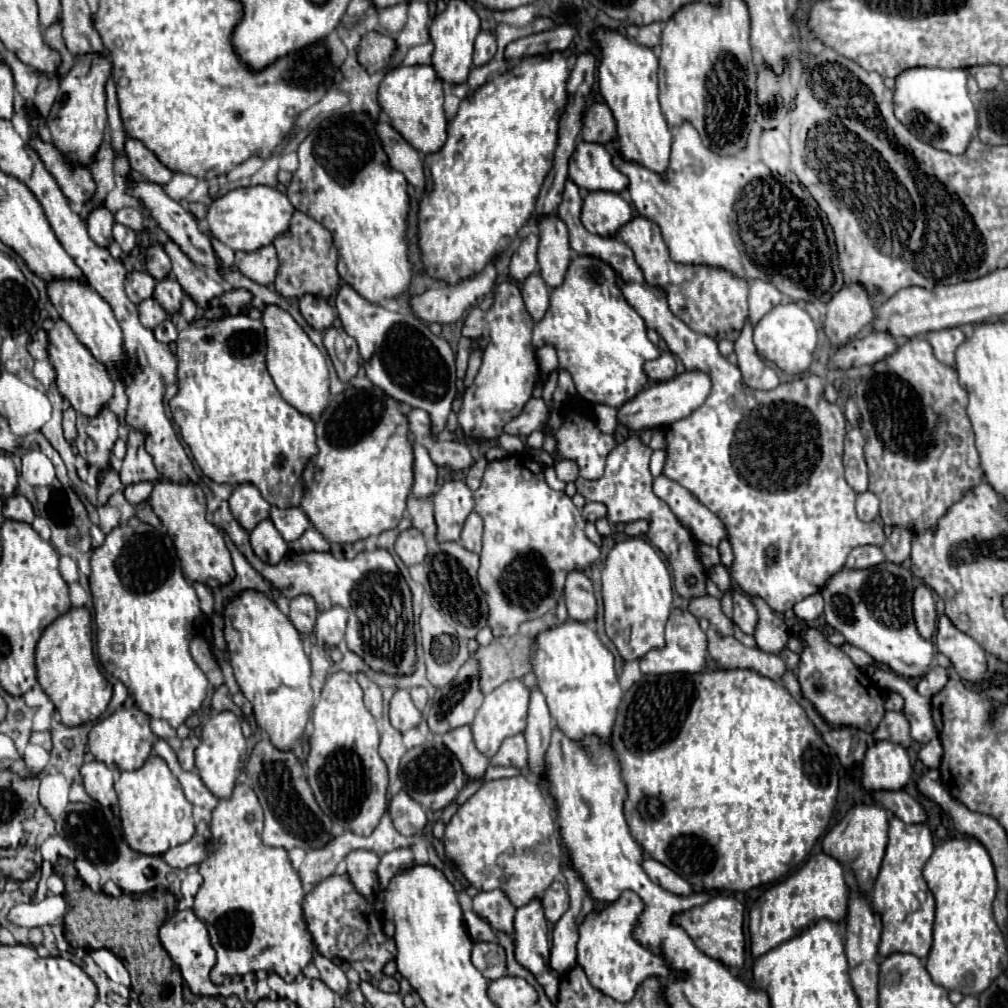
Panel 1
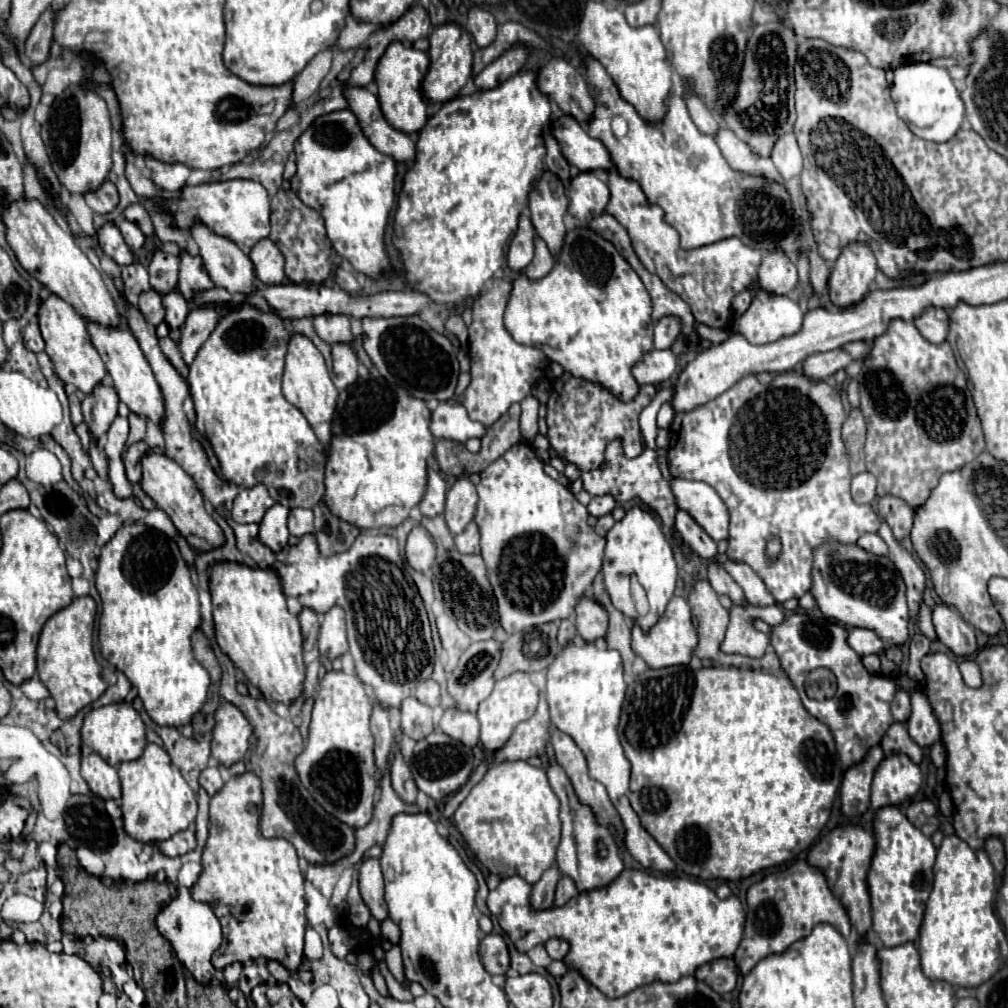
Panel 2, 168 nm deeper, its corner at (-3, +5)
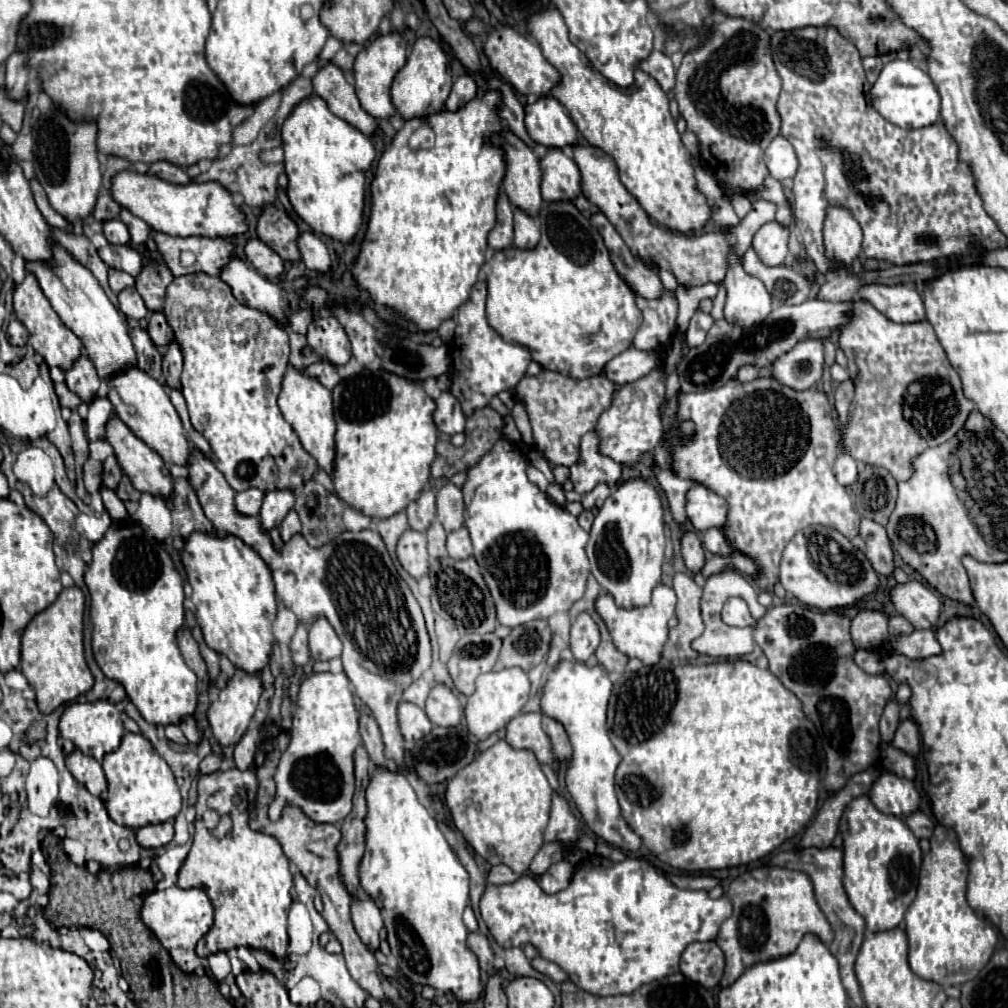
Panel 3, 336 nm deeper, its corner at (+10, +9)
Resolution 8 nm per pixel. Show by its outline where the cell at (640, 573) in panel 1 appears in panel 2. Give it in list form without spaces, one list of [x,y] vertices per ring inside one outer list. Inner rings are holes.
[[[632,507],[626,511],[626,515],[614,523],[614,527],[606,535],[606,549],[604,549],[604,563],[602,563],[602,575],[606,589],[610,593],[612,605],[622,611],[626,617],[636,621],[644,631],[648,631],[656,619],[666,609],[666,603],[674,597],[676,587],[676,561],[672,553],[672,543],[664,535],[662,525],[652,515],[652,511],[646,511],[642,507]],[[630,575],[636,575],[640,585],[646,589],[650,599],[650,611],[640,617],[634,609],[634,601],[630,595]]]

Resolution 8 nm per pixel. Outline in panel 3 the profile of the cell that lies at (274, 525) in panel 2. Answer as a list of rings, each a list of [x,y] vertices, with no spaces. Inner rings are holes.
[[[271,491],[265,493],[263,507],[259,513],[263,531],[271,531],[273,527],[279,527],[287,511],[293,507],[293,493],[291,491]]]

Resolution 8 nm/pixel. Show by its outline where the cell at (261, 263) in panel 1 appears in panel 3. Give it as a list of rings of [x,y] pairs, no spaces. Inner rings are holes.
[[[249,239],[245,245],[247,261],[267,279],[277,279],[283,273],[283,261],[261,239]]]

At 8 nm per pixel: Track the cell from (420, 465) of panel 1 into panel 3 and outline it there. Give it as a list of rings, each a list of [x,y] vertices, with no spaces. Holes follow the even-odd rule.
[[[425,489],[415,503],[407,505],[409,527],[415,531],[425,531],[435,519],[435,491]]]

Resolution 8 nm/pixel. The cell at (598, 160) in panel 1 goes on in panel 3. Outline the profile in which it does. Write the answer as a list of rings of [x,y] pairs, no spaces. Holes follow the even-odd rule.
[[[541,97],[525,107],[525,127],[533,141],[553,149],[579,143],[577,127],[555,97]]]

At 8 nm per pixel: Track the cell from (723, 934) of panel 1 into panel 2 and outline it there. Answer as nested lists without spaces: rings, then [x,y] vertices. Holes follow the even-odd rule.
[[[624,869],[610,885],[580,893],[566,905],[550,907],[544,911],[536,911],[530,905],[530,893],[530,883],[520,877],[508,877],[502,879],[500,885],[488,895],[488,909],[498,919],[504,933],[512,939],[514,947],[520,953],[526,953],[536,945],[544,945],[552,937],[568,941],[570,951],[564,957],[564,963],[612,999],[624,997],[630,991],[654,981],[674,983],[684,975],[694,975],[700,963],[708,963],[718,957],[732,957],[744,929],[744,909],[738,897],[732,895],[728,899],[718,899],[714,889],[708,885],[678,875],[658,877],[642,869]]]

